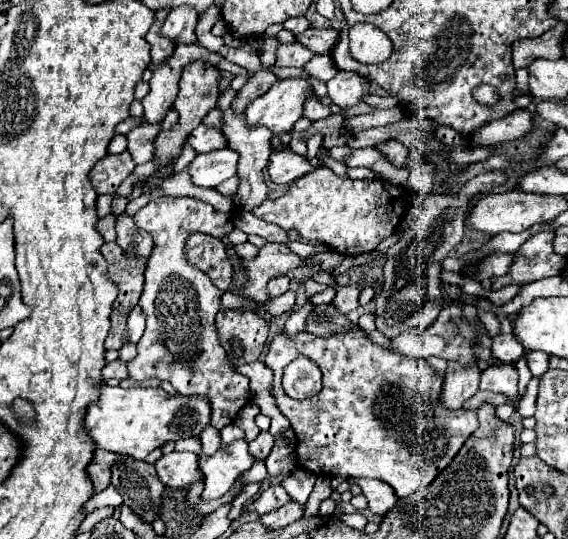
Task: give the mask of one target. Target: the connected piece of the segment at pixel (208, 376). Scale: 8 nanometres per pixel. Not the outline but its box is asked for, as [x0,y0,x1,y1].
[127,197,251,430]

